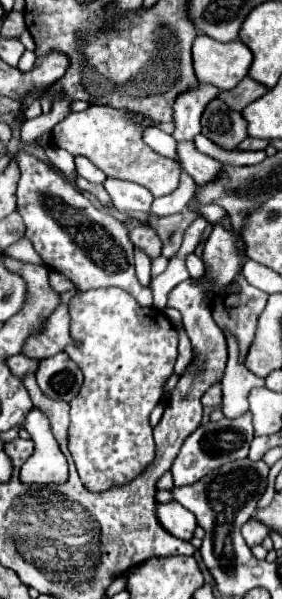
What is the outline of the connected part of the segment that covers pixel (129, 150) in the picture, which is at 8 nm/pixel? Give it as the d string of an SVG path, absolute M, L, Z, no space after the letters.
M91 105L81 113L71 113L65 121L53 127L53 145L69 151L71 155L83 155L91 159L107 177L117 177L147 187L153 197L169 195L179 185L181 167L177 161L167 159L145 145L141 139L143 129L145 127L129 121L129 111Z

